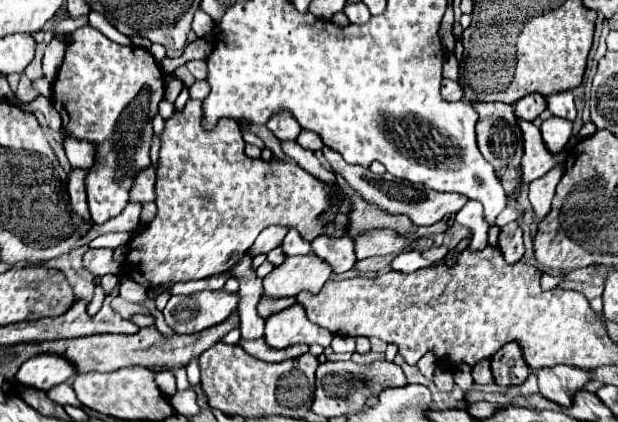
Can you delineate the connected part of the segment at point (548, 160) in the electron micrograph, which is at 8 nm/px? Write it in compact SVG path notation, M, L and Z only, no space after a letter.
M518 118L518 126L520 126L522 136L524 136L524 155L521 160L522 182L516 188L516 192L510 196L514 200L520 196L522 186L528 186L530 182L544 176L550 168L554 168L558 162L564 160L564 152L554 156L546 150L542 136L540 136L540 130L532 122Z

